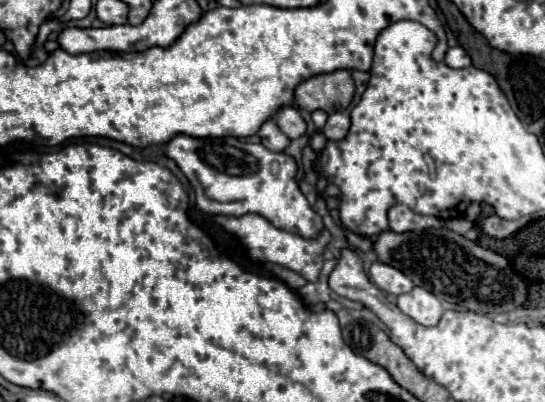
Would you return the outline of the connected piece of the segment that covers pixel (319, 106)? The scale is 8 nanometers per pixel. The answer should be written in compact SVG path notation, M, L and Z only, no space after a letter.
M348 70L318 74L298 84L296 104L308 112L346 110L354 98L354 80Z

